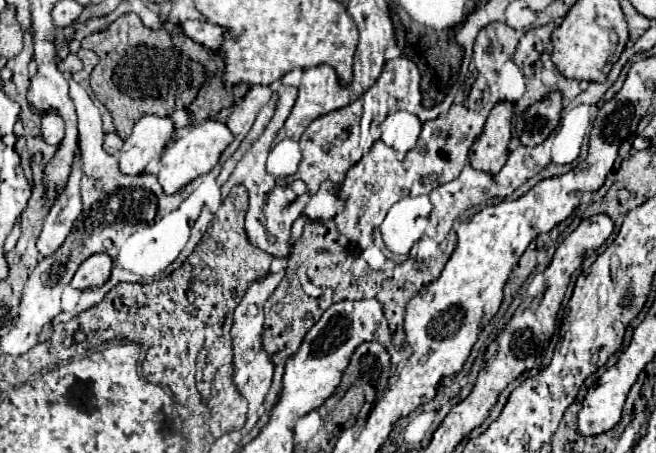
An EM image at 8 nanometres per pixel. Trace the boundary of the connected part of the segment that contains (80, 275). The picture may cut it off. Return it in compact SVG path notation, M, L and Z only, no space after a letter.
M94 254L80 264L70 284L80 290L102 286L110 278L110 272L112 272L112 258L108 254Z

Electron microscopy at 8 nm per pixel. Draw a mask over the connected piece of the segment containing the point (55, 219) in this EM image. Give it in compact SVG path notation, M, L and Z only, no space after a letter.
M76 150L76 158L72 162L72 172L68 176L68 182L64 190L58 194L58 198L54 200L48 216L44 218L42 232L36 242L36 248L42 256L54 254L64 244L64 240L72 230L72 224L82 212L80 176L82 176L82 158L80 158L80 150Z

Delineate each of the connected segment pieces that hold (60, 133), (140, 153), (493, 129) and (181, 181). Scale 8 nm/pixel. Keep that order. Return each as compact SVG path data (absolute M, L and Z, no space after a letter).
M50 112L50 114L42 116L42 136L48 144L58 146L64 138L64 132L66 132L64 120L56 112Z
M144 116L136 122L130 138L124 140L120 150L120 172L134 176L142 174L152 158L158 158L164 146L172 140L174 126L170 118Z
M498 102L484 126L484 132L476 140L470 150L470 164L474 170L486 174L498 174L508 160L508 144L510 144L510 120L512 120L512 104Z
M204 120L198 126L192 126L190 130L186 130L180 138L176 138L162 154L160 158L160 172L158 172L158 182L162 184L166 194L176 194L180 192L188 182L192 182L194 178L210 172L218 160L220 154L226 150L226 146L234 140L232 132L228 130L226 124L218 122L218 120Z

